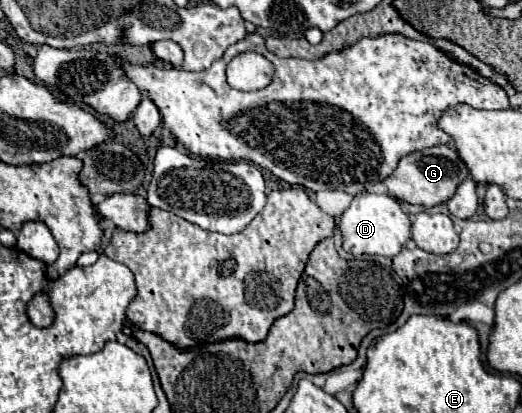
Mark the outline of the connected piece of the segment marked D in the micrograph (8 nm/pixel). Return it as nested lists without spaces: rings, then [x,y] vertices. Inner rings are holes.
[[[371,192],[357,194],[349,204],[349,208],[343,212],[339,228],[343,234],[343,246],[353,256],[361,254],[395,256],[399,254],[403,244],[411,238],[409,216],[401,210],[397,198],[389,194],[371,194]]]

